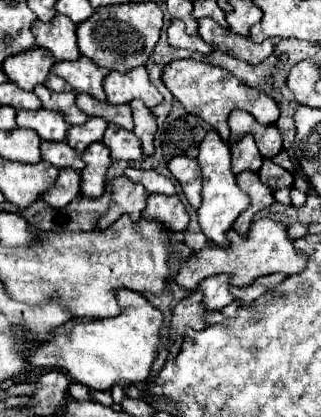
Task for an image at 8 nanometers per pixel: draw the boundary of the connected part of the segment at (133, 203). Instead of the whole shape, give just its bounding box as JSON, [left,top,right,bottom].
[97,177,147,231]

